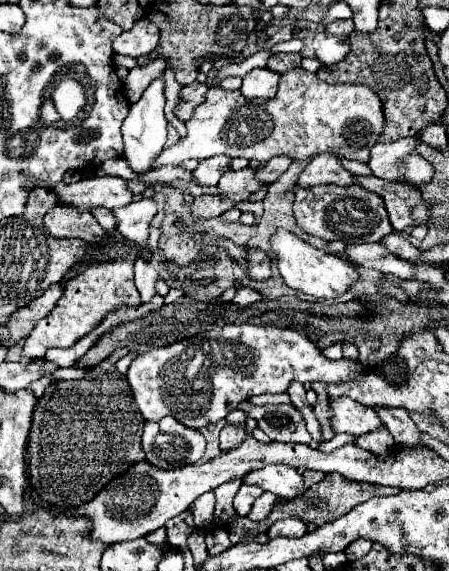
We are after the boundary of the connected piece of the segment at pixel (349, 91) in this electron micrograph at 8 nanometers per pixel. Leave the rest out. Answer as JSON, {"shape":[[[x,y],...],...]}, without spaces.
{"shape":[[[291,68],[280,74],[277,96],[271,100],[247,100],[239,90],[223,90],[221,86],[213,86],[207,92],[205,102],[201,102],[193,116],[185,122],[187,134],[173,146],[165,148],[153,162],[153,168],[161,168],[167,164],[179,166],[187,160],[205,160],[215,154],[225,156],[241,156],[247,160],[271,160],[273,156],[287,154],[293,160],[305,160],[309,156],[327,152],[327,150],[339,150],[341,156],[349,160],[357,160],[363,164],[369,164],[369,152],[373,144],[377,144],[379,134],[385,126],[383,108],[377,98],[377,94],[359,84],[327,84],[321,82],[313,72],[307,72],[303,68]]]}

